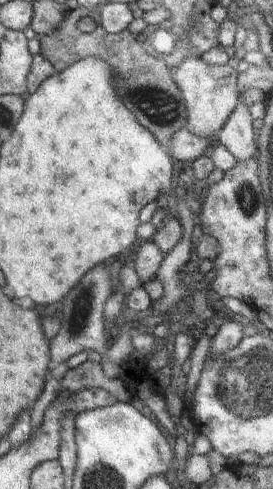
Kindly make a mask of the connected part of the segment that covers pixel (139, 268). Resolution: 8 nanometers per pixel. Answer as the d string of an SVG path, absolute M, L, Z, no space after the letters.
M154 242L143 244L138 253L133 254L133 265L143 283L142 287L149 289L154 295L159 293L158 272L162 272L163 258L161 250Z

